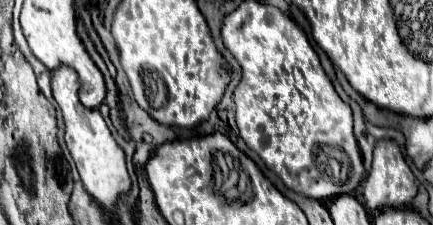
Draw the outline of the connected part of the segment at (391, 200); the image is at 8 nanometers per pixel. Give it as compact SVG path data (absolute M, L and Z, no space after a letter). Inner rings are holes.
M381 139L375 143L373 151L373 167L369 177L363 183L363 195L367 201L367 207L379 209L379 207L405 207L411 203L411 199L417 195L417 181L411 173L409 165L403 159L403 153L399 145L391 139Z

